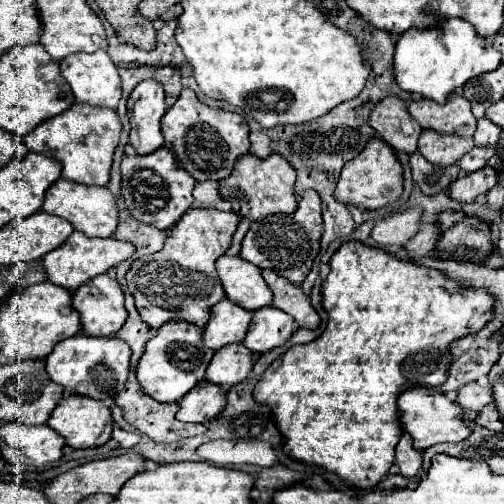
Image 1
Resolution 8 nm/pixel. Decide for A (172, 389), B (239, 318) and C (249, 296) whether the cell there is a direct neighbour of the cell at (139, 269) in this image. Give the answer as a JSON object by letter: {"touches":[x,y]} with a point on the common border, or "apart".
{"A":{"touches":[181,320]},"B":{"touches":[210,311]},"C":{"touches":[218,275]}}

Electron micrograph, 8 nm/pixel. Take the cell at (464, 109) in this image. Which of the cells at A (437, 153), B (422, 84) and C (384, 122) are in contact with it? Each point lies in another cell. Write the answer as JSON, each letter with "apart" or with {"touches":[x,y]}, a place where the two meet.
{"A":{"touches":[447,133]},"B":{"touches":[435,100]},"C":{"touches":[412,117]}}

